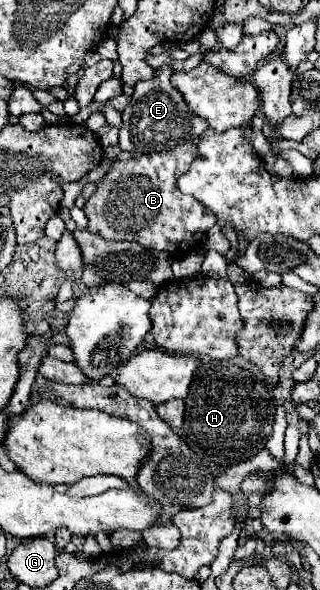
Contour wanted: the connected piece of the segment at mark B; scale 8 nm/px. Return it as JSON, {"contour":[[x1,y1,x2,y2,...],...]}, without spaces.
{"contour":[[183,142,171,150,143,154,127,162,113,162,111,170,97,182,95,194,83,206,89,218,87,230,107,240,139,242,151,250,171,252,171,256,193,250,215,226,215,216,175,186,179,174,185,174,195,156,197,146]]}

